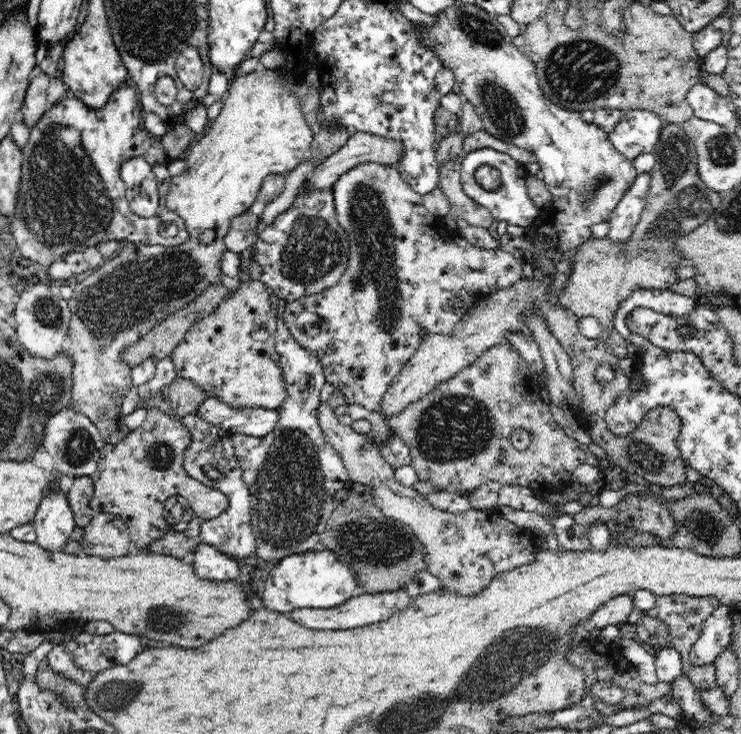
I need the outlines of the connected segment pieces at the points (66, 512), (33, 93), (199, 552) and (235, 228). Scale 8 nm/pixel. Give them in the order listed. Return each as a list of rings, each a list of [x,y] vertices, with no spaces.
[[[52,484],[46,493],[31,523],[37,534],[37,543],[44,550],[62,551],[77,524],[66,501],[66,493],[60,490],[59,484]]]
[[[37,71],[31,77],[23,100],[23,108],[19,110],[19,119],[30,128],[38,124],[38,120],[51,105],[46,98],[50,79],[50,76],[41,71]]]
[[[198,541],[197,548],[190,559],[194,573],[204,579],[234,581],[240,574],[236,558],[230,557],[206,543]]]
[[[247,210],[244,214],[236,216],[230,220],[230,228],[224,236],[226,251],[241,253],[250,251],[258,241],[264,227],[261,227],[261,218],[256,216],[252,210]]]

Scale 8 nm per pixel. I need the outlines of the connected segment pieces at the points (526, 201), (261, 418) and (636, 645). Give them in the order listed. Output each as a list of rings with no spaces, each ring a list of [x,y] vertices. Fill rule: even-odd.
[[[479,148],[467,153],[461,164],[461,181],[462,190],[468,197],[472,198],[474,203],[485,206],[485,208],[492,214],[496,221],[504,221],[508,225],[530,228],[531,224],[537,221],[540,211],[527,193],[527,186],[525,183],[528,171],[525,164],[519,163],[511,156],[498,152],[493,148]],[[481,164],[490,165],[500,171],[502,177],[502,184],[498,190],[484,190],[474,178],[474,171]]]
[[[208,397],[198,406],[197,412],[202,419],[222,427],[226,432],[253,437],[272,432],[278,422],[276,409],[232,407],[218,397]]]
[[[619,639],[618,642],[621,646],[621,656],[626,662],[636,666],[644,683],[656,685],[660,682],[658,670],[655,668],[655,655],[648,651],[645,644],[636,639]]]

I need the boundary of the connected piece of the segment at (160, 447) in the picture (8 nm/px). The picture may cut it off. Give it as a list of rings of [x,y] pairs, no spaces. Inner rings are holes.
[[[148,408],[146,420],[140,428],[130,431],[117,444],[108,442],[101,450],[97,471],[90,476],[94,481],[91,507],[98,513],[104,512],[119,516],[126,523],[133,542],[133,551],[143,552],[148,544],[152,544],[154,540],[166,534],[168,526],[165,524],[163,511],[165,502],[170,496],[186,498],[196,515],[202,520],[216,518],[230,504],[228,497],[222,492],[194,480],[185,471],[183,458],[190,441],[190,431],[178,418],[170,417],[157,408]]]

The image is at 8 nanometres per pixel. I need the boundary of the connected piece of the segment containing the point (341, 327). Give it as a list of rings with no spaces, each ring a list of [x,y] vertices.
[[[375,162],[357,164],[354,168],[351,168],[348,172],[340,176],[331,186],[331,190],[333,190],[334,207],[336,207],[338,223],[350,237],[348,269],[342,276],[342,280],[339,279],[339,282],[334,287],[326,288],[326,290],[320,292],[320,294],[310,294],[310,296],[304,296],[292,303],[288,303],[282,315],[295,342],[300,344],[303,348],[306,348],[308,352],[314,352],[318,356],[322,367],[324,367],[324,375],[326,375],[325,382],[329,382],[334,386],[334,390],[338,389],[342,392],[346,405],[362,405],[370,412],[380,413],[380,408],[382,408],[382,403],[380,403],[382,402],[382,396],[386,394],[386,390],[388,390],[396,374],[404,368],[404,364],[416,353],[425,335],[451,334],[456,324],[462,320],[467,310],[473,304],[476,304],[483,297],[491,295],[496,291],[514,286],[518,280],[524,278],[522,275],[523,269],[519,260],[510,254],[510,252],[504,252],[504,250],[500,250],[499,248],[494,248],[494,250],[477,248],[464,238],[457,237],[457,234],[452,230],[447,229],[445,226],[440,226],[441,219],[430,214],[423,205],[422,195],[418,194],[418,192],[414,192],[411,186],[404,182],[404,179],[402,179],[402,176],[400,176],[400,173],[396,171],[394,166]]]

